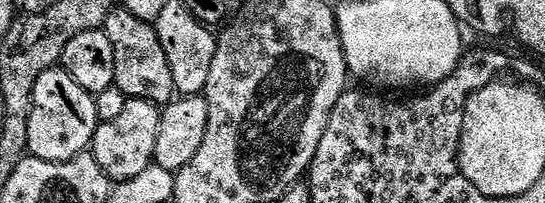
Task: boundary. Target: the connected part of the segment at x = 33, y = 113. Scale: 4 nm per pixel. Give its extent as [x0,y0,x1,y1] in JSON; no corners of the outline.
[28,65,100,161]

